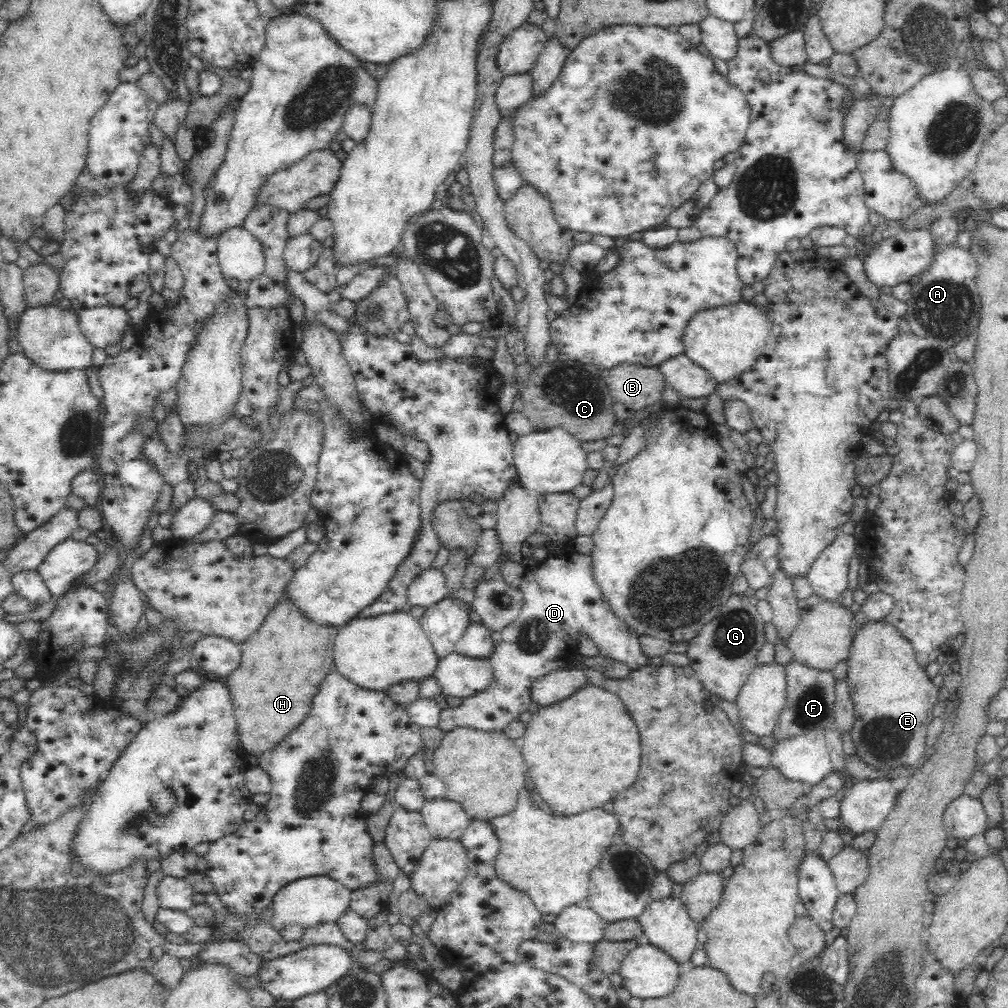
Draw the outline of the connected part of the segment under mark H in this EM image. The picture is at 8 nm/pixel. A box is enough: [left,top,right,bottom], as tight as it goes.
[225,596,347,756]

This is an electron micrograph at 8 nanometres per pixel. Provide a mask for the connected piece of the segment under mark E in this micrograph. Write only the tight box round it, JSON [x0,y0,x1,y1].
[844,620,939,769]

